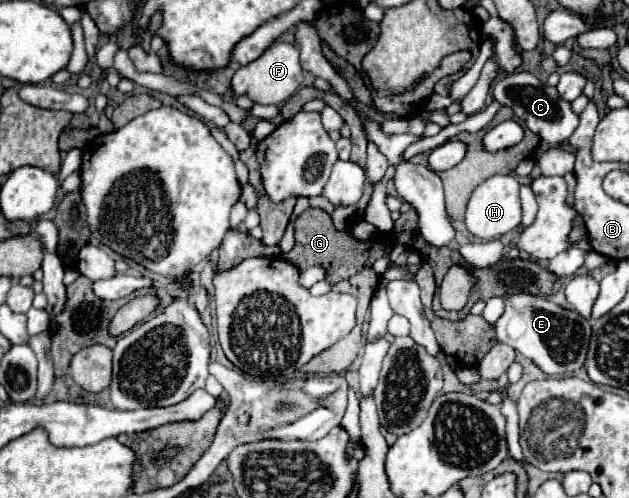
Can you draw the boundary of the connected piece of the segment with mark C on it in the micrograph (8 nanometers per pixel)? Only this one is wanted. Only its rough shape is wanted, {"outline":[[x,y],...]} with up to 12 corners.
{"outline":[[531,72],[497,76],[493,98],[543,142],[579,124],[553,86]]}

